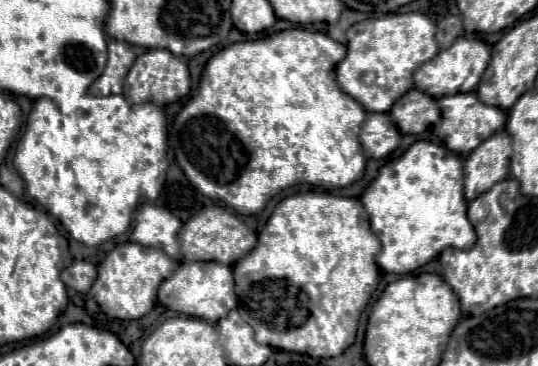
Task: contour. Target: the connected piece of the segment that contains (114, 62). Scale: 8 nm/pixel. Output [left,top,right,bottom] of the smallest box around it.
[89,39,135,95]

